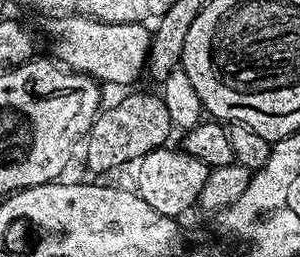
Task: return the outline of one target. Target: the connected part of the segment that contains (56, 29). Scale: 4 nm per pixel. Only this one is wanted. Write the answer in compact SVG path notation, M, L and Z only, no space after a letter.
M56 16L46 21L47 32L55 41L51 44L50 55L63 67L80 72L98 80L100 85L131 84L139 75L144 75L147 55L151 49L152 29L147 24L106 24L84 16Z

